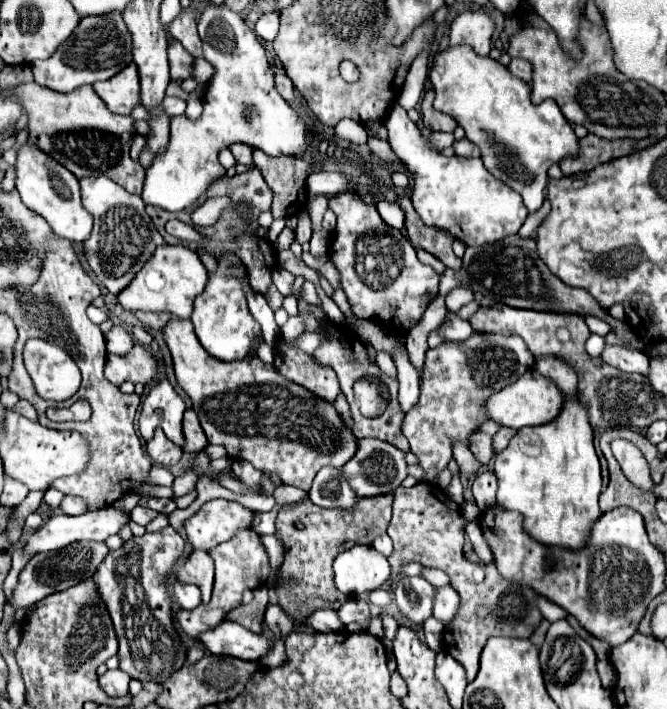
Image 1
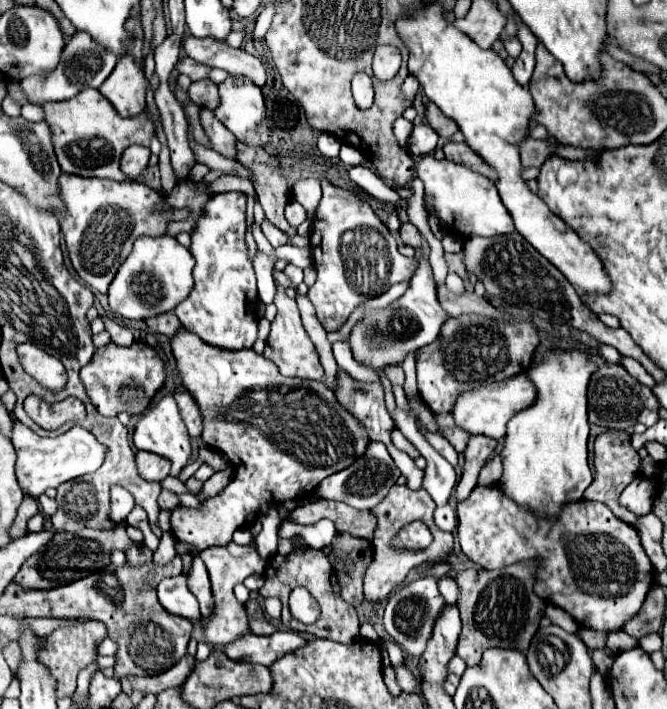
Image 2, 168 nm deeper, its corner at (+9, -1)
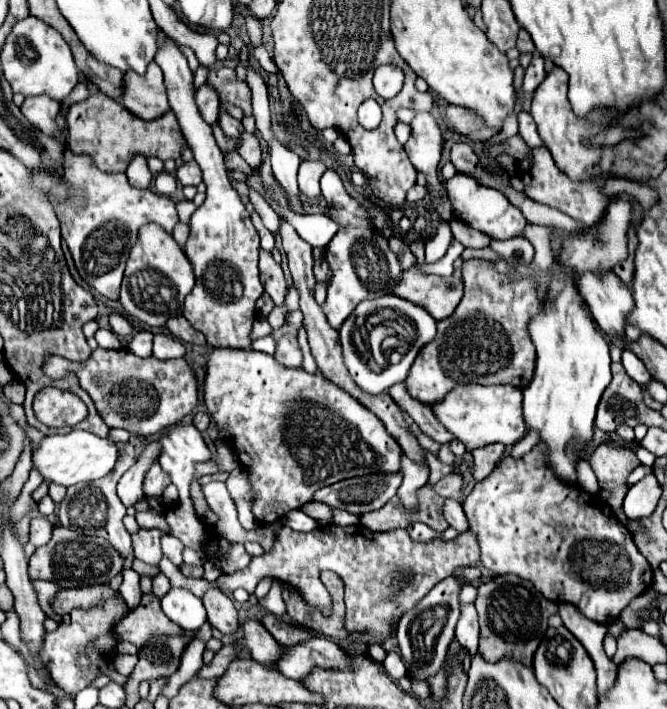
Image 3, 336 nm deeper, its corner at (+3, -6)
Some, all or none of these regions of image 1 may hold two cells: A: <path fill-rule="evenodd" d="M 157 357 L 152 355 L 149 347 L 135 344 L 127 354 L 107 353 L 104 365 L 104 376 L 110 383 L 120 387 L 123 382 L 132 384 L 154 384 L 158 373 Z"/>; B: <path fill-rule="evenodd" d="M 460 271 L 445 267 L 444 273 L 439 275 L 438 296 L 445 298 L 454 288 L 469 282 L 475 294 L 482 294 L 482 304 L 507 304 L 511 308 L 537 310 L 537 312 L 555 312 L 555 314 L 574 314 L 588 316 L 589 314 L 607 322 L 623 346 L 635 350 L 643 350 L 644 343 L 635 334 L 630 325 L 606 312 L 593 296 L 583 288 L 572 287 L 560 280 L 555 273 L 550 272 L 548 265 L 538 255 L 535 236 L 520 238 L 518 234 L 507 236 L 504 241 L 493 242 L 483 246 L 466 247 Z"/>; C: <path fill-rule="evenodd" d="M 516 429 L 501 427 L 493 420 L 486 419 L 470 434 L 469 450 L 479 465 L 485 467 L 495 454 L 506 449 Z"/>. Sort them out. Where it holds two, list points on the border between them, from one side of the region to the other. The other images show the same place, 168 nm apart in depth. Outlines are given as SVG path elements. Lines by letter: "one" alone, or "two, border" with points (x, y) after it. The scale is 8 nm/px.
A: one
B: one
C: two, border (501, 427), (491, 437), (491, 445), (495, 453)

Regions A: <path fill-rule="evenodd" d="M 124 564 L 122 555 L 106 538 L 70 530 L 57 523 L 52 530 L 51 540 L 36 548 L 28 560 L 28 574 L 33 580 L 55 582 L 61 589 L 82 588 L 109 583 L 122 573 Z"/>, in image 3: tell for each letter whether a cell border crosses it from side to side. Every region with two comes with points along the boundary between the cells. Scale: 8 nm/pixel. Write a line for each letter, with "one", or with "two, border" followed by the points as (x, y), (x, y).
A: one

